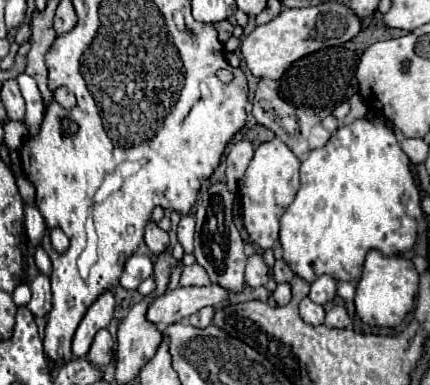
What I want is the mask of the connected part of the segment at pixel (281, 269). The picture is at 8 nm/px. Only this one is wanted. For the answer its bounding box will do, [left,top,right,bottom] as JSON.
[272,258,294,284]

